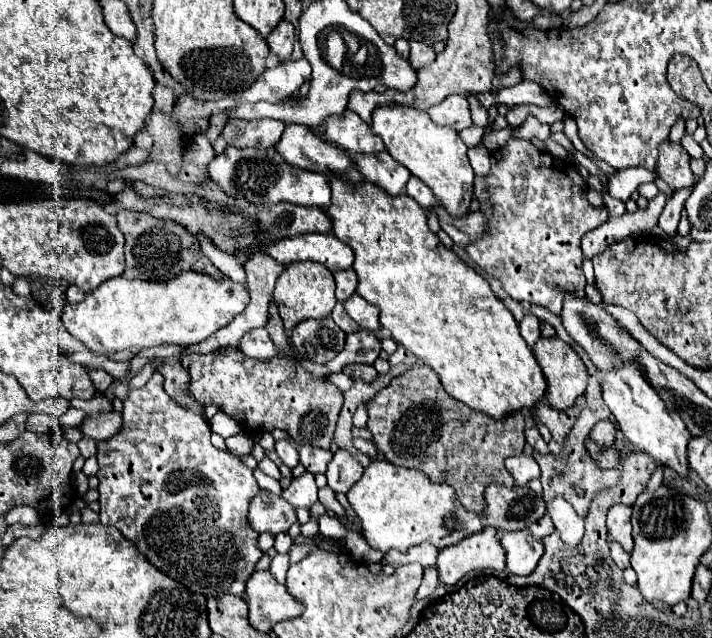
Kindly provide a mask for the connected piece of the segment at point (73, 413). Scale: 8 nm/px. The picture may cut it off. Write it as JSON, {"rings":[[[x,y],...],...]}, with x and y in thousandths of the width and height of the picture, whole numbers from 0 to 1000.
{"rings":[[[97,639],[91,649],[88,649],[88,655],[86,655],[86,668],[91,668],[91,671],[111,671],[114,665],[117,665],[117,655],[119,655],[119,646],[117,643],[103,643],[103,639]]]}

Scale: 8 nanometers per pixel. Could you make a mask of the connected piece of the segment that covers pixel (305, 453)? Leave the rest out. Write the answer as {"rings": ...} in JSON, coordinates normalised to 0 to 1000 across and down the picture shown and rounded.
{"rings":[[[420,699],[420,724],[440,743],[456,740],[462,721],[468,718],[465,705],[445,705],[440,699]]]}

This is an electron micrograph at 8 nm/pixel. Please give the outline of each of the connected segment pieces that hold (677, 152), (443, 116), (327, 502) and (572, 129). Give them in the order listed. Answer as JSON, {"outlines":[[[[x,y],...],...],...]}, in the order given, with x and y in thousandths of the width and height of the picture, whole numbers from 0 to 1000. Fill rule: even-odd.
{"outlines":[[[[940,216],[926,229],[926,254],[920,266],[945,298],[973,292],[976,285],[962,232],[956,226],[945,226]]],[[[633,147],[622,160],[605,166],[603,182],[611,194],[631,197],[642,207],[647,207],[650,201],[659,201],[664,194],[662,179],[659,179],[659,160],[653,150],[645,150],[645,147]]],[[[462,762],[448,765],[448,787],[451,787],[459,799],[468,799],[468,803],[471,803],[471,809],[485,809],[485,799],[482,799],[482,796],[479,796],[479,790],[473,787],[471,771],[468,771]]],[[[798,185],[791,190],[791,194],[792,210],[803,223],[808,234],[823,245],[830,245],[830,238],[827,238],[827,235],[822,232],[822,227],[816,223],[813,216],[810,194],[806,187]]]]}

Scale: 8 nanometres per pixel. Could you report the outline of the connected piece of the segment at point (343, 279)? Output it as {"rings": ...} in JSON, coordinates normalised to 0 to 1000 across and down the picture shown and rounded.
{"rings":[[[479,423],[471,429],[471,442],[473,442],[473,470],[485,473],[501,451],[501,429],[496,423]]]}

